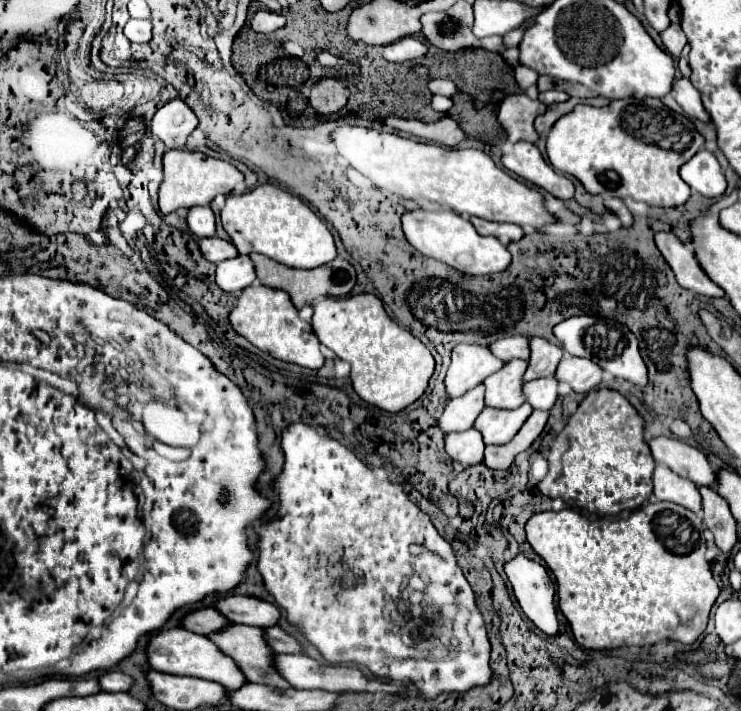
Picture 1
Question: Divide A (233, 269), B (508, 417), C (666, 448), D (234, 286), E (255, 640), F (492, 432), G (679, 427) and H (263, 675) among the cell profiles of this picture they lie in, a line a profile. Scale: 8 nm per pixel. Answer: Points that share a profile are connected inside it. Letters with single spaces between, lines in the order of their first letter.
A D
B F
C
E H
G

